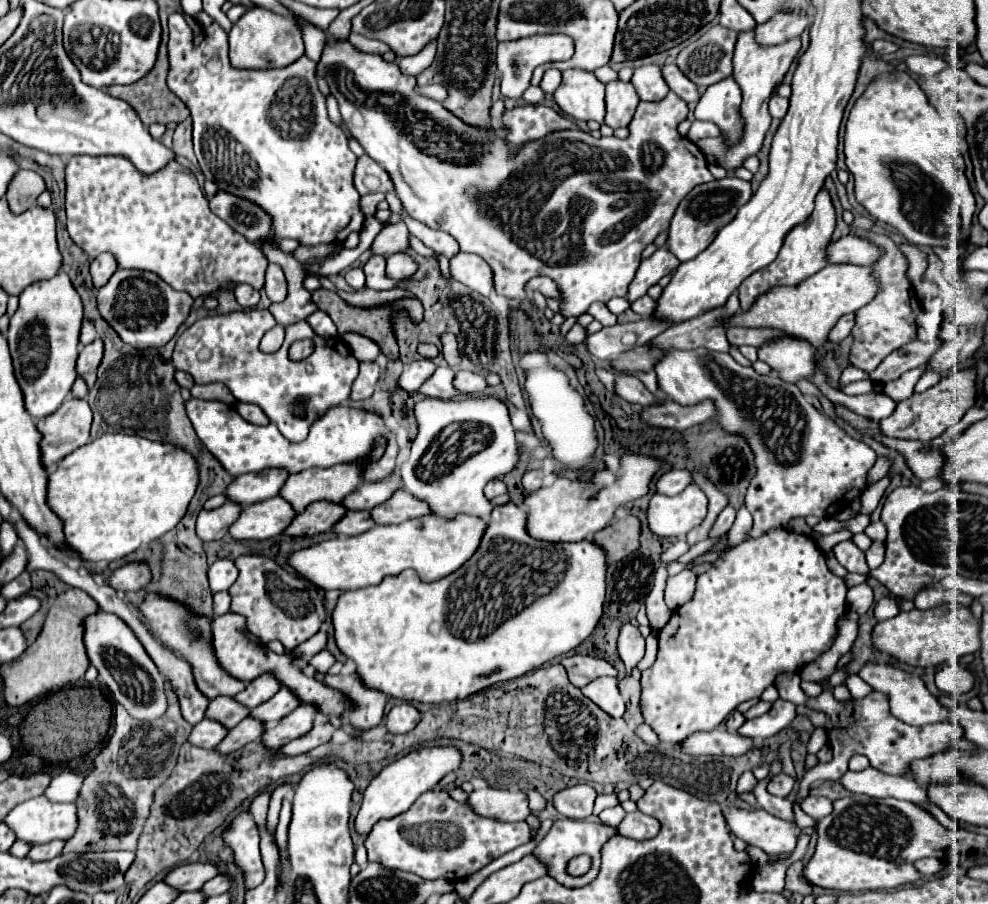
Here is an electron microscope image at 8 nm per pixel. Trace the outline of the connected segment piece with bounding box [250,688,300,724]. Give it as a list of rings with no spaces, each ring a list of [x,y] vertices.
[[[280,688],[274,698],[266,700],[264,704],[260,704],[258,708],[250,710],[250,716],[254,720],[260,720],[262,724],[268,722],[276,722],[280,718],[284,718],[286,714],[290,714],[296,706],[300,706],[300,702],[296,702],[296,696],[288,690],[288,688]]]

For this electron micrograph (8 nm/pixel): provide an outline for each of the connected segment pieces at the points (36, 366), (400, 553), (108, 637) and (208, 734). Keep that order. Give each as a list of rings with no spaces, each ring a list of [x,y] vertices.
[[[60,270],[50,280],[34,282],[20,294],[20,304],[14,316],[10,318],[10,328],[8,328],[6,338],[8,338],[12,362],[14,362],[14,374],[24,394],[24,408],[32,418],[50,416],[52,412],[60,408],[66,394],[70,394],[70,388],[76,380],[74,366],[76,366],[76,356],[78,356],[80,324],[82,324],[82,302],[66,272]]]
[[[426,514],[398,526],[374,526],[352,538],[332,538],[288,556],[286,564],[308,584],[322,590],[356,590],[378,584],[388,574],[398,574],[406,568],[418,572],[422,582],[436,582],[458,570],[478,548],[486,528],[482,518],[458,516],[456,520],[436,520]]]
[[[104,610],[86,616],[84,646],[90,664],[98,670],[98,682],[106,686],[114,696],[114,700],[122,704],[134,718],[148,722],[164,714],[166,708],[164,678],[122,618]]]
[[[202,720],[200,724],[192,726],[188,742],[198,748],[216,748],[216,744],[220,744],[220,740],[224,738],[224,732],[228,730],[222,724],[212,720]]]

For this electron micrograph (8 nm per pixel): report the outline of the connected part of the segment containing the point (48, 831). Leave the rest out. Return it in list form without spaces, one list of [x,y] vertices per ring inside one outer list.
[[[38,796],[18,804],[2,822],[14,832],[16,840],[24,840],[32,846],[56,838],[66,840],[76,830],[76,806],[54,804]]]

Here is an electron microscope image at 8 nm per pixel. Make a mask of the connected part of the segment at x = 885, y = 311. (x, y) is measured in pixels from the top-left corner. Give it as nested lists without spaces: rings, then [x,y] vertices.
[[[854,228],[852,230],[858,238],[876,244],[882,250],[882,256],[872,264],[872,276],[876,280],[876,296],[872,302],[856,310],[856,324],[852,328],[852,348],[850,348],[850,364],[860,370],[872,372],[892,350],[912,342],[916,338],[916,314],[920,310],[918,298],[906,280],[906,260],[896,248],[896,244],[886,234],[876,234],[870,230]]]

